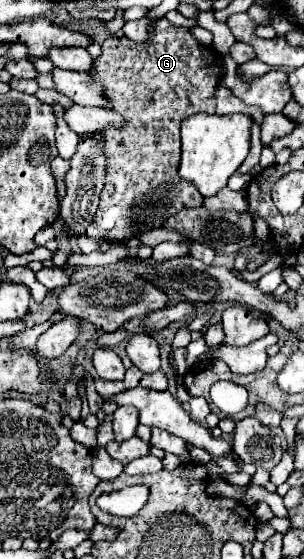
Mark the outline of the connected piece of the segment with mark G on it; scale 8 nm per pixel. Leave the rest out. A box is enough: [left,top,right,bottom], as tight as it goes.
[86,17,222,243]

